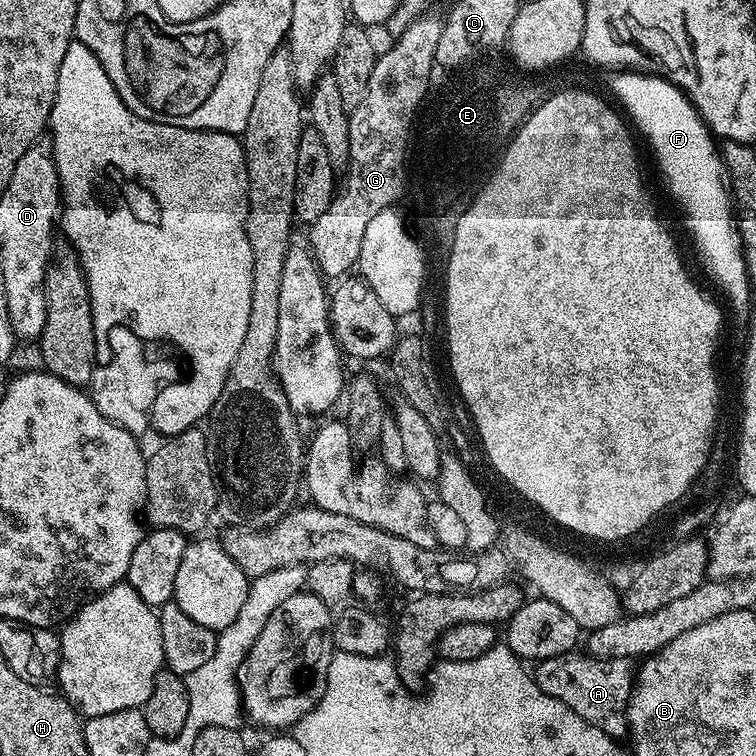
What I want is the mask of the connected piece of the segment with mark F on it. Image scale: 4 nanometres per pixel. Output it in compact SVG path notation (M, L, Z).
M620 70L615 73L612 80L612 92L624 103L623 111L632 115L631 123L644 131L656 160L660 163L660 172L668 183L674 199L680 203L684 211L684 228L700 255L706 271L712 275L712 280L728 295L732 308L741 314L749 311L748 303L752 300L753 289L748 283L746 266L744 265L744 244L740 240L740 232L736 228L734 205L730 195L730 189L726 183L724 166L720 163L720 154L717 141L707 124L700 119L700 113L692 106L691 100L676 87L675 84L655 75L641 74L636 70Z

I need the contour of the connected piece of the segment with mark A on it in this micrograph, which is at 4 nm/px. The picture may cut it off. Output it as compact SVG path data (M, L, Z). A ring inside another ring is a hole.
M573 650L564 656L555 656L535 665L536 685L550 698L562 702L574 714L598 726L607 736L623 737L628 730L628 700L632 696L634 668L626 660L599 660L596 656Z

